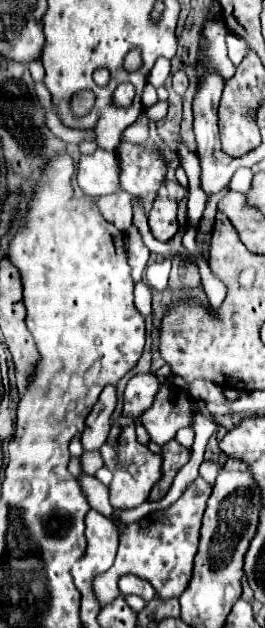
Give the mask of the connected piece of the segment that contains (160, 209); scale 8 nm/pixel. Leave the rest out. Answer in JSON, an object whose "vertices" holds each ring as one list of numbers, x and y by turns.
{"vertices":[[159,198,153,202,153,208,149,212,149,226,157,240,167,242,177,230,177,200,171,198]]}

